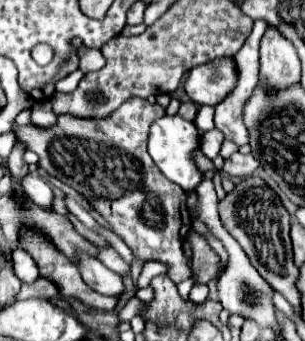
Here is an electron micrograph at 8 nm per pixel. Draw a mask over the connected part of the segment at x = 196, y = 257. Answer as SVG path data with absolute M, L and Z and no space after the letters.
M190 230L187 240L192 246L192 274L196 274L196 284L208 284L216 278L216 268L220 265L219 256L208 246L206 239Z

